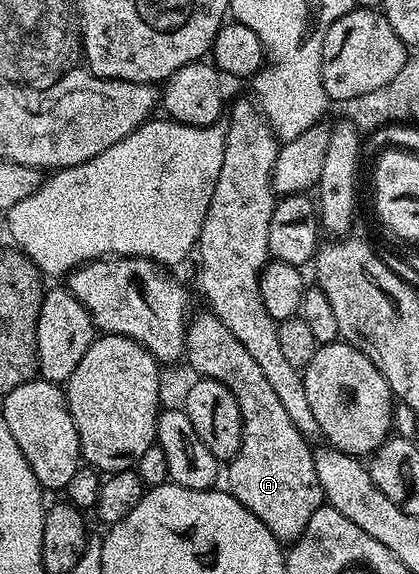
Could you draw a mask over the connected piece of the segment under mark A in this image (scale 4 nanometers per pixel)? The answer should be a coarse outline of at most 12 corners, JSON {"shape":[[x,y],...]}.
{"shape":[[211,310],[188,321],[197,377],[234,394],[227,491],[282,546],[325,503],[313,445]]}

